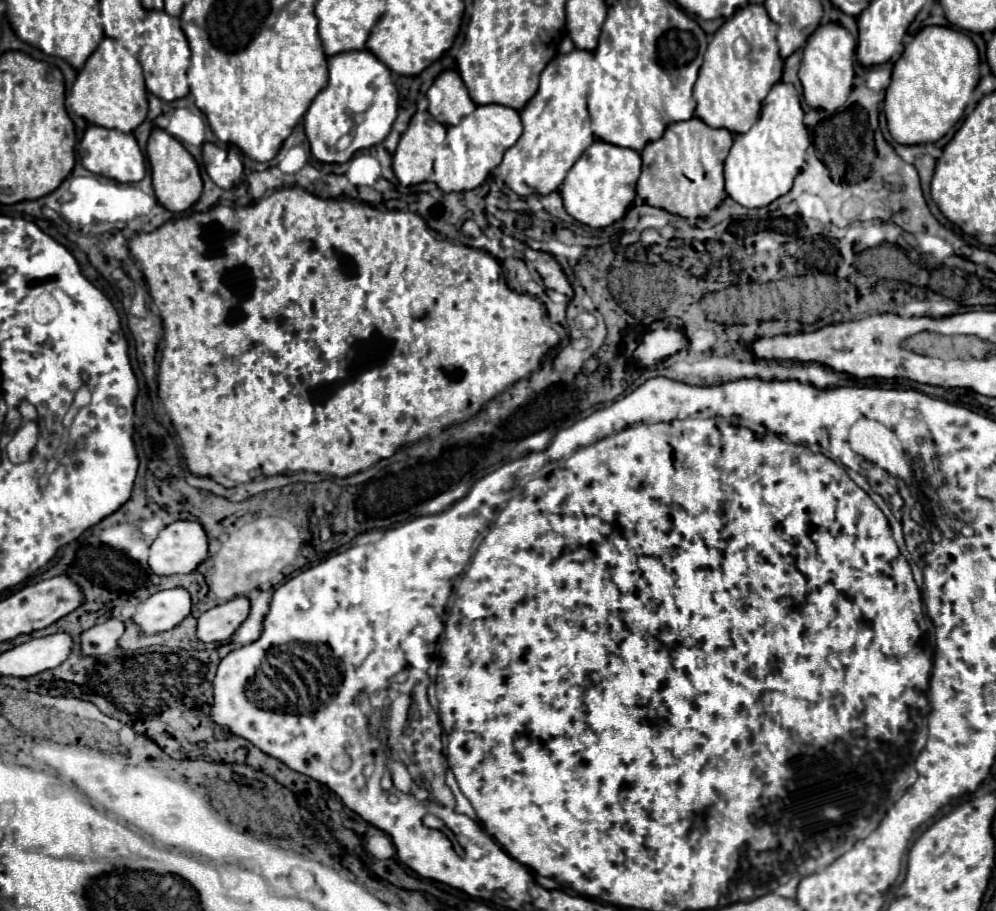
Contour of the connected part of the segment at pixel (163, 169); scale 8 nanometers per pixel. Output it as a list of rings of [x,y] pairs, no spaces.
[[[154,128],[148,140],[148,160],[150,160],[150,170],[152,170],[152,186],[158,204],[162,204],[170,212],[184,212],[188,210],[202,194],[202,178],[196,160],[192,154],[168,132]]]

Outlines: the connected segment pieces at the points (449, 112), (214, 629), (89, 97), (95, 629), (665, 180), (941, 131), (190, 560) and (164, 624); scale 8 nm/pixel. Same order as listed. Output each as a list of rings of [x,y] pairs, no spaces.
[[[454,70],[442,72],[428,90],[428,112],[444,126],[458,124],[464,116],[474,112],[476,104],[470,100],[462,78]]]
[[[234,598],[226,604],[220,604],[198,618],[196,638],[200,642],[222,642],[230,638],[236,628],[248,618],[250,602],[248,598]]]
[[[104,38],[102,44],[96,48],[96,52],[86,60],[84,68],[78,70],[78,78],[67,94],[65,105],[69,113],[82,116],[88,124],[102,128],[116,128],[120,132],[134,132],[146,120],[148,114],[146,100],[148,98],[146,98],[143,70],[138,58],[130,54],[126,48],[118,46],[112,38]]]
[[[114,618],[106,620],[104,624],[92,626],[80,636],[80,652],[84,656],[106,656],[118,646],[122,632],[124,624]]]
[[[697,117],[670,124],[660,140],[648,143],[641,152],[638,196],[650,206],[684,218],[708,216],[726,198],[722,166],[732,142],[728,130],[710,128]]]
[[[926,26],[922,28],[914,40],[906,46],[902,56],[894,64],[892,82],[886,90],[884,98],[884,114],[888,120],[888,130],[898,144],[914,146],[914,144],[928,144],[940,140],[952,126],[956,126],[964,118],[964,110],[972,92],[980,80],[980,58],[974,42],[962,34],[960,30],[948,26]]]
[[[178,520],[160,530],[150,546],[148,566],[158,576],[190,574],[208,556],[208,538],[198,522]]]
[[[184,588],[162,590],[144,600],[132,614],[136,628],[150,636],[174,628],[190,614],[190,594]]]

